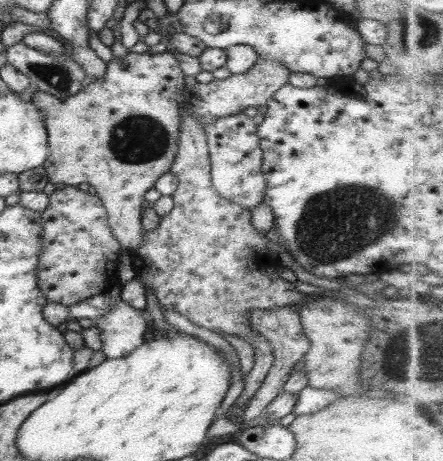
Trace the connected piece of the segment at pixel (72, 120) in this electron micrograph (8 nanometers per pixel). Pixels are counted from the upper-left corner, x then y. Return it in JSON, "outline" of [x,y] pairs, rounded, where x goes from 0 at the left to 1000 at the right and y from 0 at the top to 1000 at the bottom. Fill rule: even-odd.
{"outline":[[[293,108],[275,130],[255,124],[239,137],[228,171],[208,174],[165,210],[131,215],[102,200],[79,197],[74,228],[95,245],[106,291],[106,341],[90,358],[106,393],[122,403],[169,401],[212,406],[237,453],[239,482],[264,527],[296,547],[325,521],[316,475],[327,414],[336,414],[361,380],[386,367],[400,323],[406,228],[402,204],[415,191],[413,161],[400,130],[379,113],[336,117]]]}

